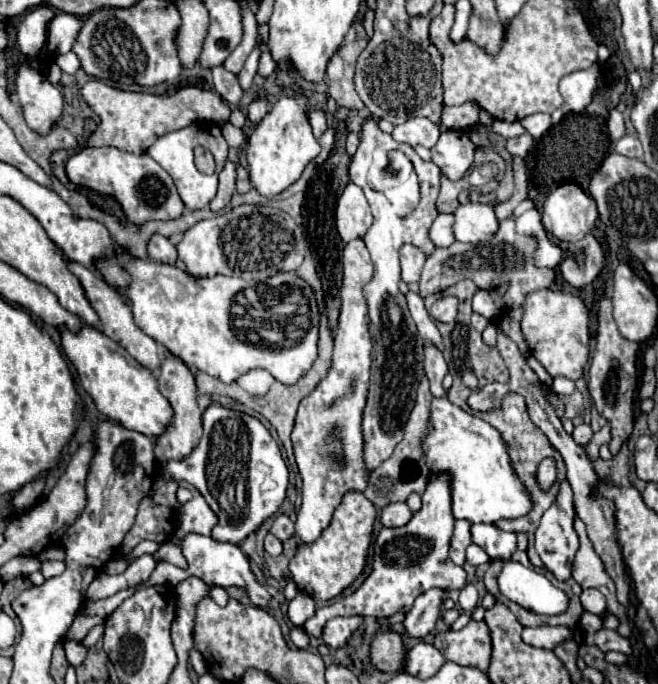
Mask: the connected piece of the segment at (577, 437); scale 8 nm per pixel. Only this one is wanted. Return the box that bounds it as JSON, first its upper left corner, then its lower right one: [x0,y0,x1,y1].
[573,424,593,446]

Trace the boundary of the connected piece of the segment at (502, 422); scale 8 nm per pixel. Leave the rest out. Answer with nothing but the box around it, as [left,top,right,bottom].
[475,392,566,566]

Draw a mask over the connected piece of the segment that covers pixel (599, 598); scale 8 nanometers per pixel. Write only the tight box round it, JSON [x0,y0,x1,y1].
[581,588,605,614]

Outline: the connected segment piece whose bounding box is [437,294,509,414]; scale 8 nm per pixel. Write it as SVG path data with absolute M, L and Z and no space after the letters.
M461 294L461 296L459 296L461 306L459 306L457 322L453 322L453 324L441 324L441 322L437 322L437 328L439 328L439 332L443 334L443 346L445 346L443 354L445 354L445 362L449 364L449 370L451 370L451 376L453 376L453 388L447 392L447 396L449 396L449 400L451 400L453 404L457 404L459 408L463 408L463 410L467 410L469 414L473 414L473 410L469 408L469 404L467 404L467 400L465 400L465 394L471 394L471 390L465 388L465 384L463 384L463 380L461 380L461 370L463 370L463 368L471 368L473 374L477 376L479 384L489 384L489 382L503 382L503 384L505 384L505 382L509 380L509 370L507 370L503 358L499 358L497 348L485 346L483 340L481 340L481 334L471 326L471 322L469 322L469 306L471 306L471 300L469 300L469 298L471 298L471 294L469 294L469 296L467 296L467 294Z

